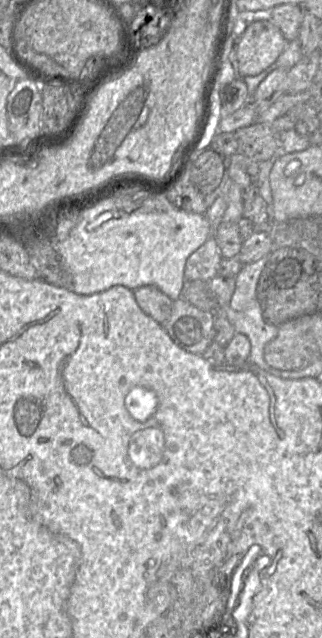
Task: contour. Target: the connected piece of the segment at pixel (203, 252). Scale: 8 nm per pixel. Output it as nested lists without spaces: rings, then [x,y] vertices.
[[[212,234],[207,241],[193,252],[185,264],[185,281],[210,281],[219,273],[222,256]]]

